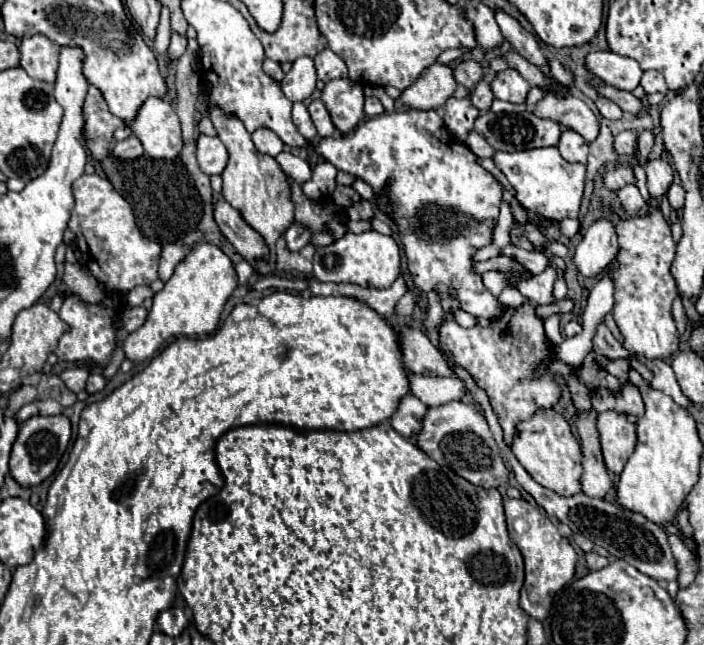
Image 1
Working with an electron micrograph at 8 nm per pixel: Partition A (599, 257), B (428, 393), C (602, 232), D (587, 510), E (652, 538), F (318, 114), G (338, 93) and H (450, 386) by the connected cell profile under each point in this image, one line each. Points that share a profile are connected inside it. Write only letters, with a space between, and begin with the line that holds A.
A C
B H
D E
F
G

